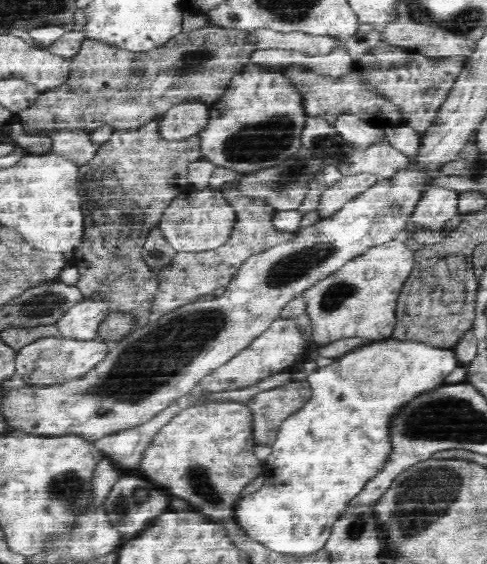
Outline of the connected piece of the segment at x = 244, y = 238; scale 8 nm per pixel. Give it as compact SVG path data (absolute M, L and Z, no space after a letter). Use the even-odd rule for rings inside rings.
M227 184L223 188L223 193L236 209L239 220L235 225L235 229L231 232L231 238L227 240L227 244L213 250L203 252L177 251L177 254L169 264L156 271L158 288L148 308L149 314L165 316L165 314L169 314L172 310L184 304L189 304L191 301L196 301L202 297L212 297L215 290L220 287L227 288L236 278L239 268L251 256L260 254L260 252L280 244L291 242L295 238L296 231L278 231L273 226L272 219L275 217L276 211L265 205L261 200L251 200L245 196L234 194ZM237 198L241 198L241 200L237 200Z

